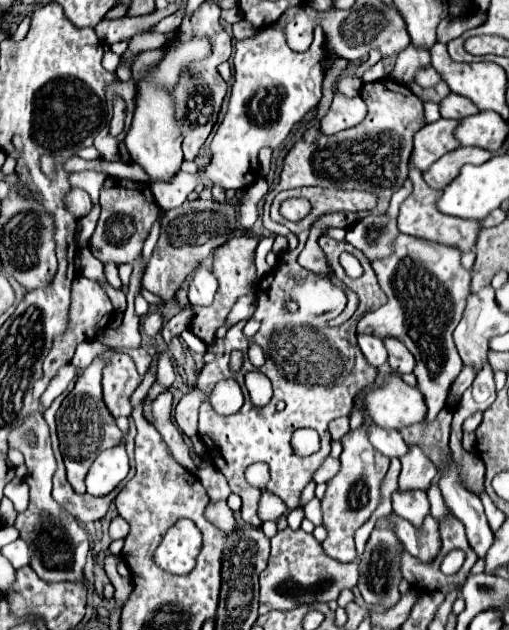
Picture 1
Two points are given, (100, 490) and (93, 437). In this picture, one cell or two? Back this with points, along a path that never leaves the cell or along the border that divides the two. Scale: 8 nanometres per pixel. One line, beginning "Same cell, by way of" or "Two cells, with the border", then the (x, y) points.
Two cells, with the border (87, 492), (85, 478), (96, 457), (106, 449), (123, 444)

